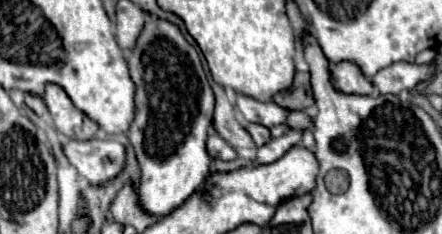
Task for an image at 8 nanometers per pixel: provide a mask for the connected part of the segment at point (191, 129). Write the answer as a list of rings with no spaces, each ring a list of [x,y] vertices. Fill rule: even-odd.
[[[150,18],[144,26],[130,52],[128,66],[130,78],[136,84],[136,116],[128,138],[140,166],[140,182],[136,186],[138,206],[146,214],[162,218],[202,188],[210,174],[206,130],[212,124],[214,94],[194,46],[184,40],[174,24],[158,18]]]

